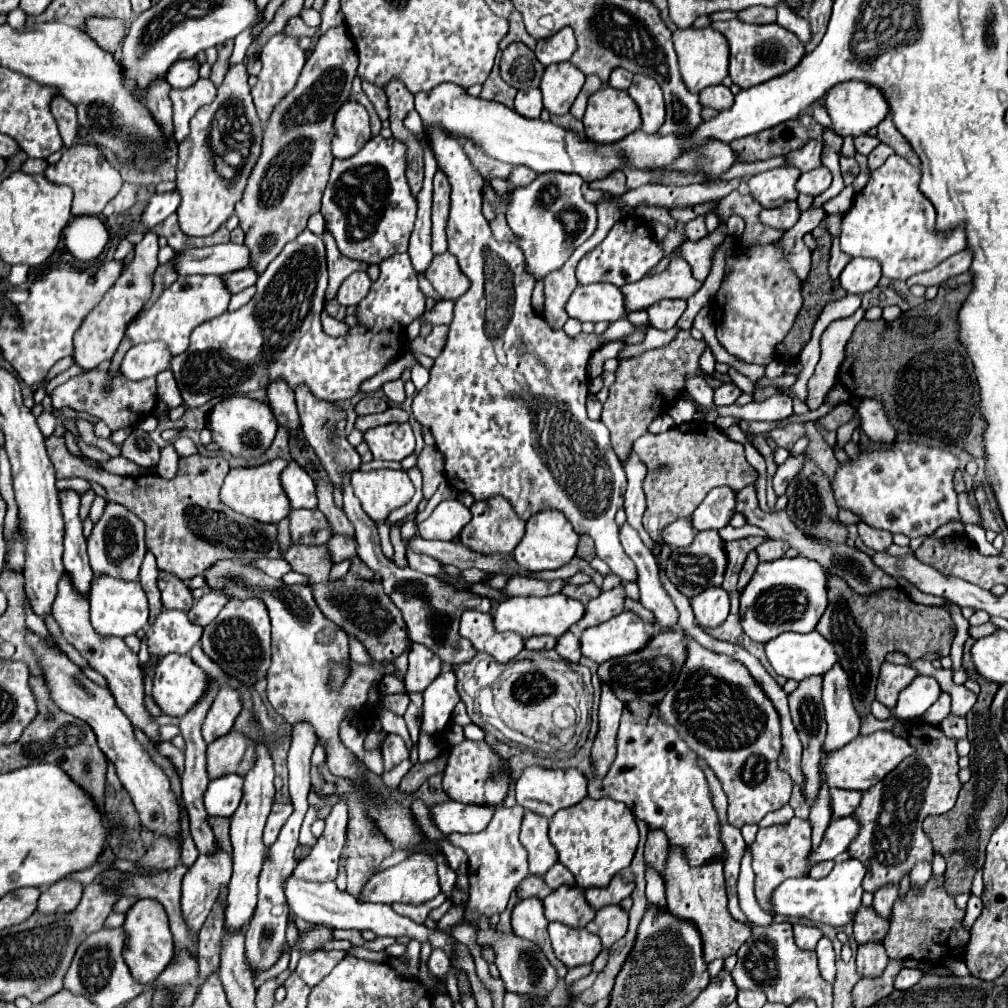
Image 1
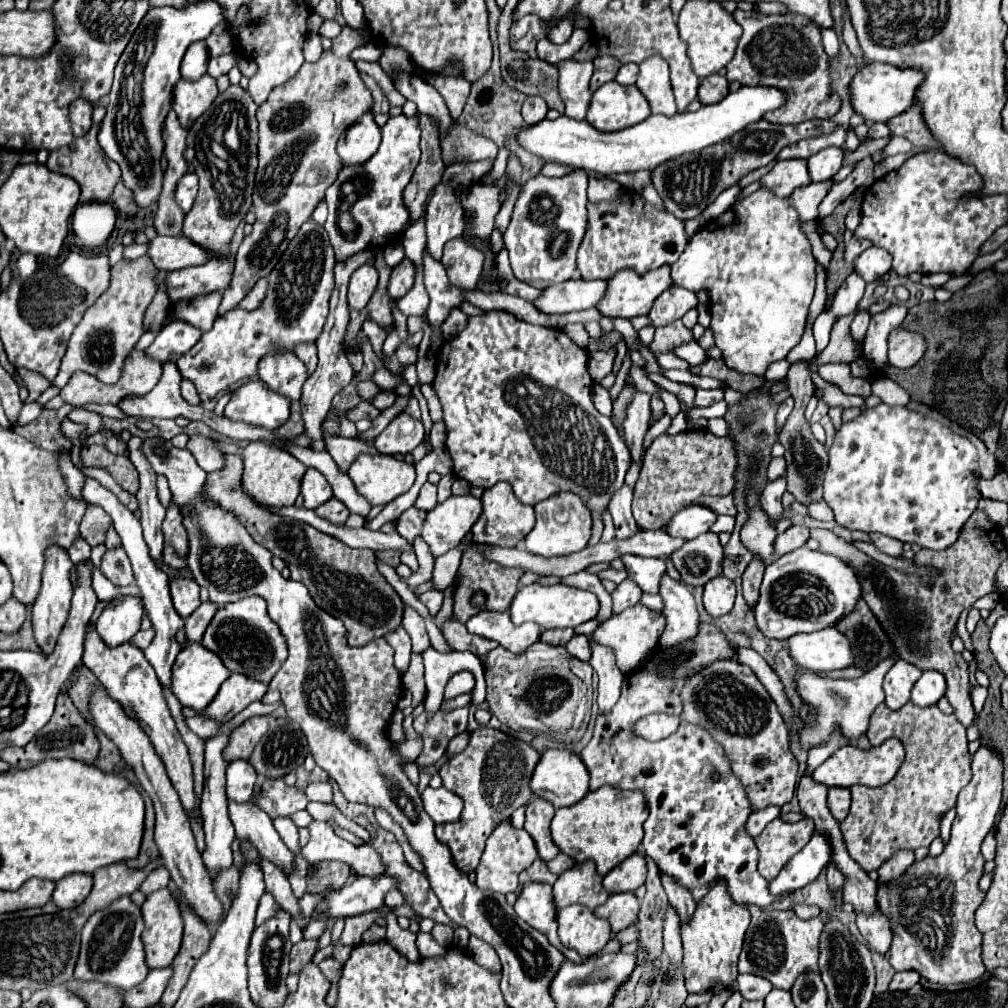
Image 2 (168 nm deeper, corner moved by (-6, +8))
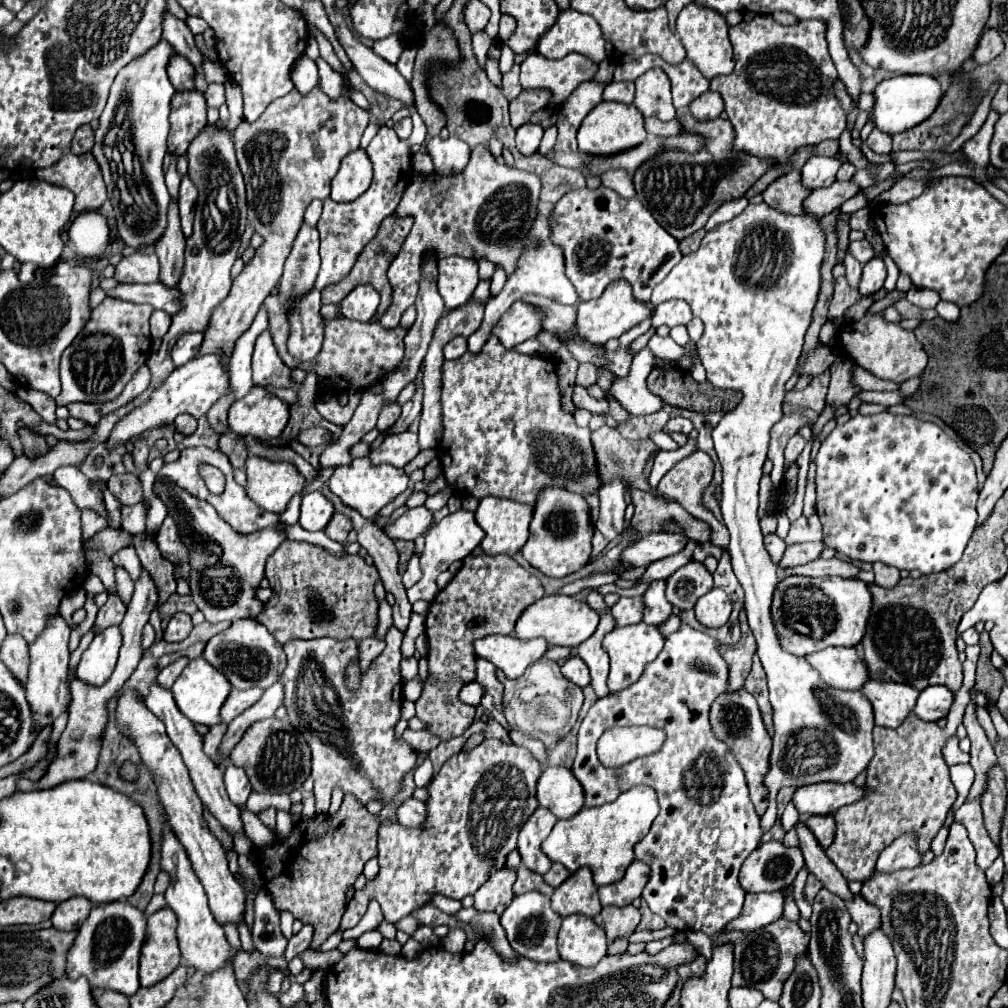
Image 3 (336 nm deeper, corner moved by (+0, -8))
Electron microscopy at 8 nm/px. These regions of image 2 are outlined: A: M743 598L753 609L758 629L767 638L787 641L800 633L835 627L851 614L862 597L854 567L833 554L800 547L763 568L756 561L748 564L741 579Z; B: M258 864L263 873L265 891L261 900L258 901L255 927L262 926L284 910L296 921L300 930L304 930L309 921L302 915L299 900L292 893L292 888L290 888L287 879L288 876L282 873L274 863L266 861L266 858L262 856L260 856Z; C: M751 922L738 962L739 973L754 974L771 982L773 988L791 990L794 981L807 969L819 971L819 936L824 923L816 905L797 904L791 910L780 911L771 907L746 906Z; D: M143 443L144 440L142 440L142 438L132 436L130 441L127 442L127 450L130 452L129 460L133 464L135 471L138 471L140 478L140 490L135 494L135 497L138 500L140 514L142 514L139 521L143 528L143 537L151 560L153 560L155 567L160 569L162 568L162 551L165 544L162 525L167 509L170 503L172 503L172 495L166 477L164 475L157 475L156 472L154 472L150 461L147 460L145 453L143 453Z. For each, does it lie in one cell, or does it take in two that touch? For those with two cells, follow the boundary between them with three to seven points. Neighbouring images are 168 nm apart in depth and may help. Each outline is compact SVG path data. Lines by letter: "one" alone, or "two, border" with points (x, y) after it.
A: two, border (764, 568), (758, 599), (753, 609)
B: two, border (265, 890), (267, 889), (275, 897), (283, 909)
C: two, border (793, 909), (801, 919), (813, 916), (819, 917)
D: two, border (157, 475), (156, 494), (159, 502), (166, 509)

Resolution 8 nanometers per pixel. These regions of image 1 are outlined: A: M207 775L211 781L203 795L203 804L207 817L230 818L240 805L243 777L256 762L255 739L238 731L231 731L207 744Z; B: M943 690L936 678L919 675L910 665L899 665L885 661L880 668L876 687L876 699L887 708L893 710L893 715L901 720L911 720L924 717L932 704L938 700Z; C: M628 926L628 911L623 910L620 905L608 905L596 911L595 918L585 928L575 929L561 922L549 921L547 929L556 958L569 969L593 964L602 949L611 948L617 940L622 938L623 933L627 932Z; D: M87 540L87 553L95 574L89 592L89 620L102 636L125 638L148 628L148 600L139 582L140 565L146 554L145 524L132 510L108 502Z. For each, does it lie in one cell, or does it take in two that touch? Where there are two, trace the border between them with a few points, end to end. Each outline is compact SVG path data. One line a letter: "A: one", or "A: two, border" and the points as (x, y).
A: two, border (242, 777), (236, 773), (227, 773), (210, 780)
B: two, border (919, 675), (916, 675), (897, 694), (893, 709)
C: two, border (584, 928), (599, 938), (603, 948)
D: two, border (95, 575), (107, 572), (122, 579), (138, 581)

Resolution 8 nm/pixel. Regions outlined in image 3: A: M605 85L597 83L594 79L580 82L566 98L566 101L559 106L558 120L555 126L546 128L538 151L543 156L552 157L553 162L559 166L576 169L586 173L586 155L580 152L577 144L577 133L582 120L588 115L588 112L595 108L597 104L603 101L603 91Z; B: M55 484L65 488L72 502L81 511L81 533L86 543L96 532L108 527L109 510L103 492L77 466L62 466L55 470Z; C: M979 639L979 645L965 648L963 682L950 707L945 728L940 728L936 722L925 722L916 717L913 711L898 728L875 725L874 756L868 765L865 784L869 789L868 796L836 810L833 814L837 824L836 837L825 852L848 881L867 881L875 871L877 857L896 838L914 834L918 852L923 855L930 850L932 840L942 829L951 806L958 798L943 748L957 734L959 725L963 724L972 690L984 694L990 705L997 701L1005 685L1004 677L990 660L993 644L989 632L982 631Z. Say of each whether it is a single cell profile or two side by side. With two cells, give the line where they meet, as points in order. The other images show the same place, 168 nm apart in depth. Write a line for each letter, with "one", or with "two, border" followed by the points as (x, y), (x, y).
A: two, border (555, 125), (557, 134), (551, 153), (552, 156)
B: two, border (81, 511), (85, 508), (90, 508), (107, 521)
C: two, border (979, 645), (980, 649), (974, 670), (975, 688)

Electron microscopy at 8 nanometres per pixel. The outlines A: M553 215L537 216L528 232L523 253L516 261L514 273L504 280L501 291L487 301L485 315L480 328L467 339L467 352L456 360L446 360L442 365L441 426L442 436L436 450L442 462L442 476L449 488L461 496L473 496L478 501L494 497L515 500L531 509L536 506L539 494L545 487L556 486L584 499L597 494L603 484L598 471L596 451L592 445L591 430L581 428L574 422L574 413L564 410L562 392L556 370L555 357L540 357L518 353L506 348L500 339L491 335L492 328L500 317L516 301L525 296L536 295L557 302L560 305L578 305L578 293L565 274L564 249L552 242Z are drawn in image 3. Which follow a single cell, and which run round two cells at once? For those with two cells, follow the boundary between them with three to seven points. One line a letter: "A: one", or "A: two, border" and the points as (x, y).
A: two, border (490, 334), (478, 351), (467, 351)

